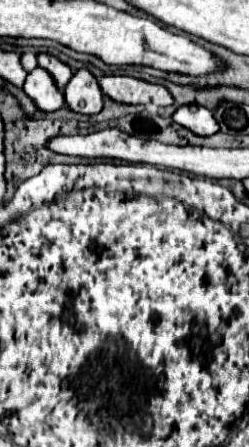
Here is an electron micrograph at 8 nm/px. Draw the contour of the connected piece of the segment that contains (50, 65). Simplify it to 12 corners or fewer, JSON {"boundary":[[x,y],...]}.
{"boundary":[[40,53],[38,65],[52,75],[58,89],[72,77],[70,67],[54,55]]}

